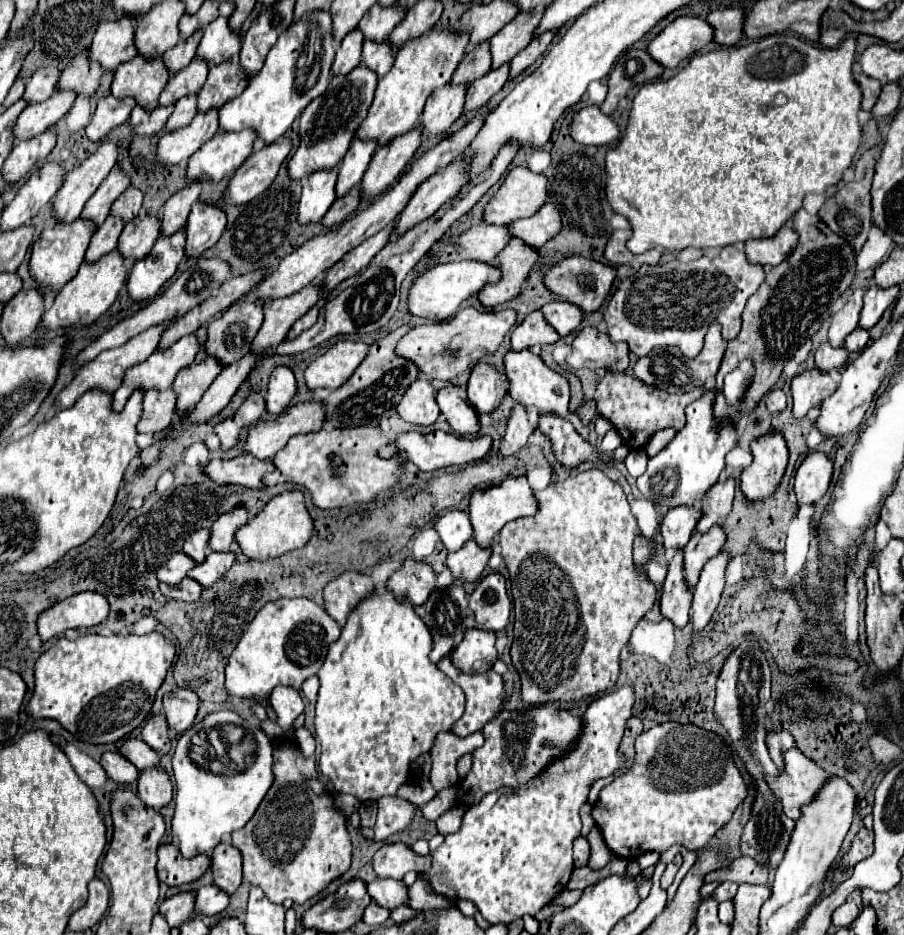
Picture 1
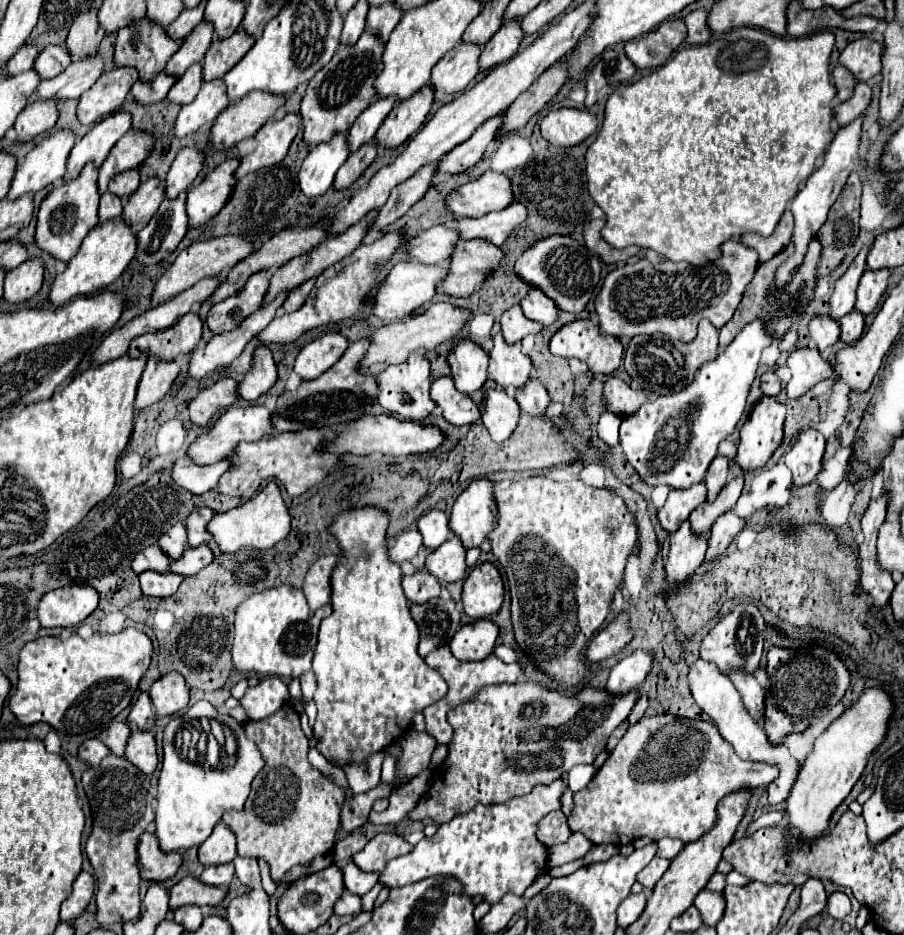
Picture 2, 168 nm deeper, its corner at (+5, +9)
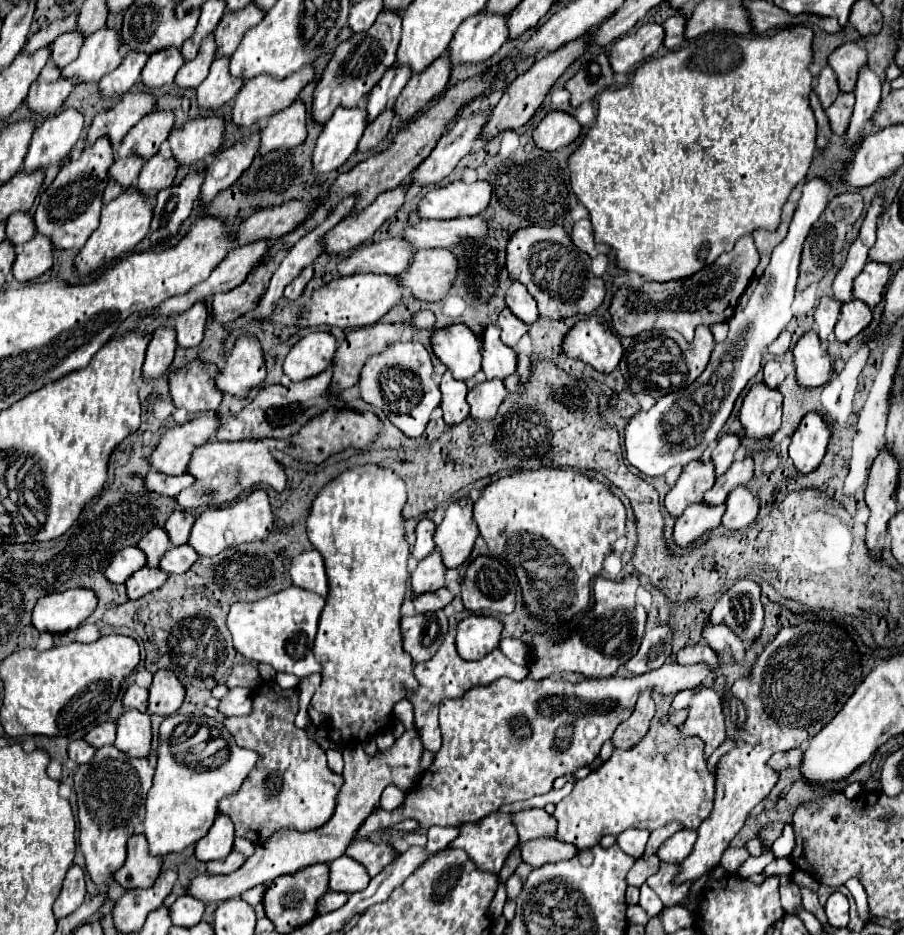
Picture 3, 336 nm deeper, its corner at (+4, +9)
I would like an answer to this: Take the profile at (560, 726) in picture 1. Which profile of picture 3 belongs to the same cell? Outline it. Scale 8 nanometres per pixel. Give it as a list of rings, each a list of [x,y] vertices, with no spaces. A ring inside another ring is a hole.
[[[664,663],[660,669],[648,671],[644,675],[634,677],[612,677],[610,679],[584,679],[582,683],[570,681],[554,681],[554,679],[496,679],[490,685],[476,685],[472,687],[462,699],[448,699],[440,705],[440,727],[442,727],[442,749],[436,753],[434,763],[428,771],[422,773],[420,781],[412,791],[406,793],[406,799],[394,811],[376,809],[368,815],[368,819],[358,829],[356,837],[366,839],[372,831],[394,827],[400,821],[416,819],[420,827],[428,829],[432,825],[440,827],[454,827],[468,821],[478,821],[492,811],[498,811],[502,805],[510,805],[514,801],[524,801],[534,795],[544,795],[552,791],[554,779],[562,775],[572,775],[580,767],[590,765],[600,747],[612,737],[614,729],[626,721],[642,691],[658,691],[664,695],[676,695],[682,689],[692,689],[700,685],[710,671],[702,665],[686,667],[678,663]],[[594,725],[598,733],[588,739],[586,727]]]

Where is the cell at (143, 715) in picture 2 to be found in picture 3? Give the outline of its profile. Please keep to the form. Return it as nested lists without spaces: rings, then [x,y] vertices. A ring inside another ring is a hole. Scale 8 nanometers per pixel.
[[[130,685],[124,693],[124,709],[138,709],[142,713],[148,711],[148,689],[142,689],[138,685]]]

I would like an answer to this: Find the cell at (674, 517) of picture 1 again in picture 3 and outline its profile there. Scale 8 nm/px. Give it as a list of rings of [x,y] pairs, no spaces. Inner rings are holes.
[[[712,461],[690,463],[676,481],[676,485],[668,491],[664,499],[664,507],[672,517],[680,517],[682,511],[694,503],[702,503],[702,497],[710,487],[714,487],[714,465]]]

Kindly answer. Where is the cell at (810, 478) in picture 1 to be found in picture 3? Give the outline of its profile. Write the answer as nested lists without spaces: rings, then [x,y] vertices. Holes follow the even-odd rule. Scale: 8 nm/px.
[[[808,413],[794,431],[790,443],[790,459],[796,471],[802,475],[812,473],[822,461],[828,441],[830,429],[826,421],[818,413]]]

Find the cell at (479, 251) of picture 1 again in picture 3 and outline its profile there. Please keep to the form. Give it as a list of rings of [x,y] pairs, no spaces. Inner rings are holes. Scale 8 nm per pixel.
[[[394,237],[388,241],[372,241],[370,245],[360,247],[346,261],[342,261],[338,265],[338,271],[342,275],[354,273],[400,275],[410,267],[414,253],[416,251],[410,247],[410,241],[402,237]]]

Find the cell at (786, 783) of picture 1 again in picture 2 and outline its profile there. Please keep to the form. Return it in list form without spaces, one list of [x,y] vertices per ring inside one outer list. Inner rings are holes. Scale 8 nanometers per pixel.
[[[697,659],[691,667],[689,667],[689,687],[691,687],[691,695],[697,701],[697,705],[713,719],[713,723],[717,725],[719,733],[725,737],[725,741],[729,741],[733,745],[733,749],[737,751],[737,755],[741,759],[749,759],[749,761],[763,761],[763,763],[773,763],[779,767],[779,777],[769,785],[767,793],[769,793],[769,803],[771,805],[779,805],[789,797],[791,785],[797,779],[797,771],[799,771],[799,763],[791,759],[789,751],[785,745],[773,747],[767,737],[765,731],[761,729],[761,725],[757,725],[751,715],[747,713],[739,691],[735,689],[733,681],[729,679],[729,675],[721,673],[719,667],[713,667],[713,663],[705,663],[703,659]]]

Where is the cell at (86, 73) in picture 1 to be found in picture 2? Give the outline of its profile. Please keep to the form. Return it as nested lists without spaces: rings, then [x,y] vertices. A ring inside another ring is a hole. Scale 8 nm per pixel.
[[[93,7],[93,11],[83,11],[81,15],[77,15],[77,19],[73,21],[73,25],[69,29],[69,37],[67,37],[67,49],[69,49],[71,57],[77,59],[77,57],[95,53],[103,35],[105,35],[105,31],[101,31],[101,27],[99,27],[95,7]]]

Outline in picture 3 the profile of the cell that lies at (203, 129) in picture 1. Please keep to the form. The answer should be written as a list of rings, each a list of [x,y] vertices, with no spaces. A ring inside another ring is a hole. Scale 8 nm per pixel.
[[[216,59],[210,67],[208,77],[196,89],[198,93],[198,109],[200,111],[214,111],[234,99],[240,91],[242,81],[234,79],[228,71],[228,59]]]

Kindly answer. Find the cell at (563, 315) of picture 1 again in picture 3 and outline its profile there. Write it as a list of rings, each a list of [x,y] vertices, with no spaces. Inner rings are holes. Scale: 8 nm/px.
[[[518,281],[512,283],[512,287],[510,287],[508,295],[506,295],[506,305],[508,305],[508,309],[510,309],[518,319],[522,319],[522,321],[528,323],[528,325],[538,319],[538,303],[536,303],[536,299],[534,299],[534,297],[528,293],[528,289],[526,289],[522,283],[518,283]]]

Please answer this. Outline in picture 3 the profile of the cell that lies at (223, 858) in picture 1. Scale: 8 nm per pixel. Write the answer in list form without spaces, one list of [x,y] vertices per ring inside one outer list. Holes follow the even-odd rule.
[[[218,815],[214,827],[196,843],[196,859],[198,861],[220,861],[230,855],[234,847],[234,825],[226,815]]]

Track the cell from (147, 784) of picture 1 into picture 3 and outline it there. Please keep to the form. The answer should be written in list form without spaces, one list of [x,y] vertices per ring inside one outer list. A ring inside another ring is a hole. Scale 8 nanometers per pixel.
[[[126,711],[116,721],[116,743],[120,751],[130,757],[148,757],[152,749],[152,729],[150,729],[150,715],[140,711]]]

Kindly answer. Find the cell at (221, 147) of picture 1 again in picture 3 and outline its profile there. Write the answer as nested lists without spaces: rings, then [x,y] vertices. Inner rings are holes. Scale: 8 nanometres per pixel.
[[[304,67],[290,79],[250,79],[242,85],[232,105],[232,123],[236,127],[250,127],[258,119],[272,117],[294,103],[300,89],[314,77],[314,67]]]

